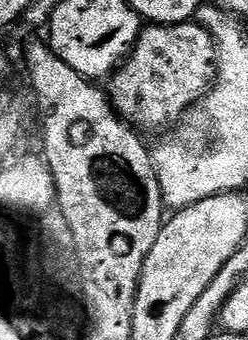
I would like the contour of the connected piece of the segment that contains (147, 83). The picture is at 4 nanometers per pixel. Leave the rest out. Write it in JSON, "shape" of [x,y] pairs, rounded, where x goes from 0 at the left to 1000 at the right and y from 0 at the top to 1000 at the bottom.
{"shape":[[[782,62],[593,74],[524,162],[444,224],[448,312],[512,362],[593,385],[641,385],[734,353],[867,253],[875,141],[867,112]]]}

